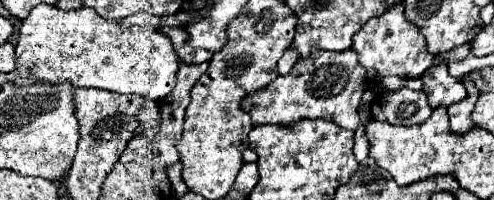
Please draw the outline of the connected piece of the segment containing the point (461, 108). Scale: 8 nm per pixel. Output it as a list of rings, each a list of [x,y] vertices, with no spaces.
[[[465,75],[463,77],[465,81],[465,87],[467,87],[467,97],[455,105],[449,107],[449,121],[451,121],[451,131],[455,129],[457,133],[463,133],[463,131],[469,131],[473,127],[471,123],[471,111],[473,111],[473,105],[477,101],[477,89],[475,85],[471,83],[471,79]]]

